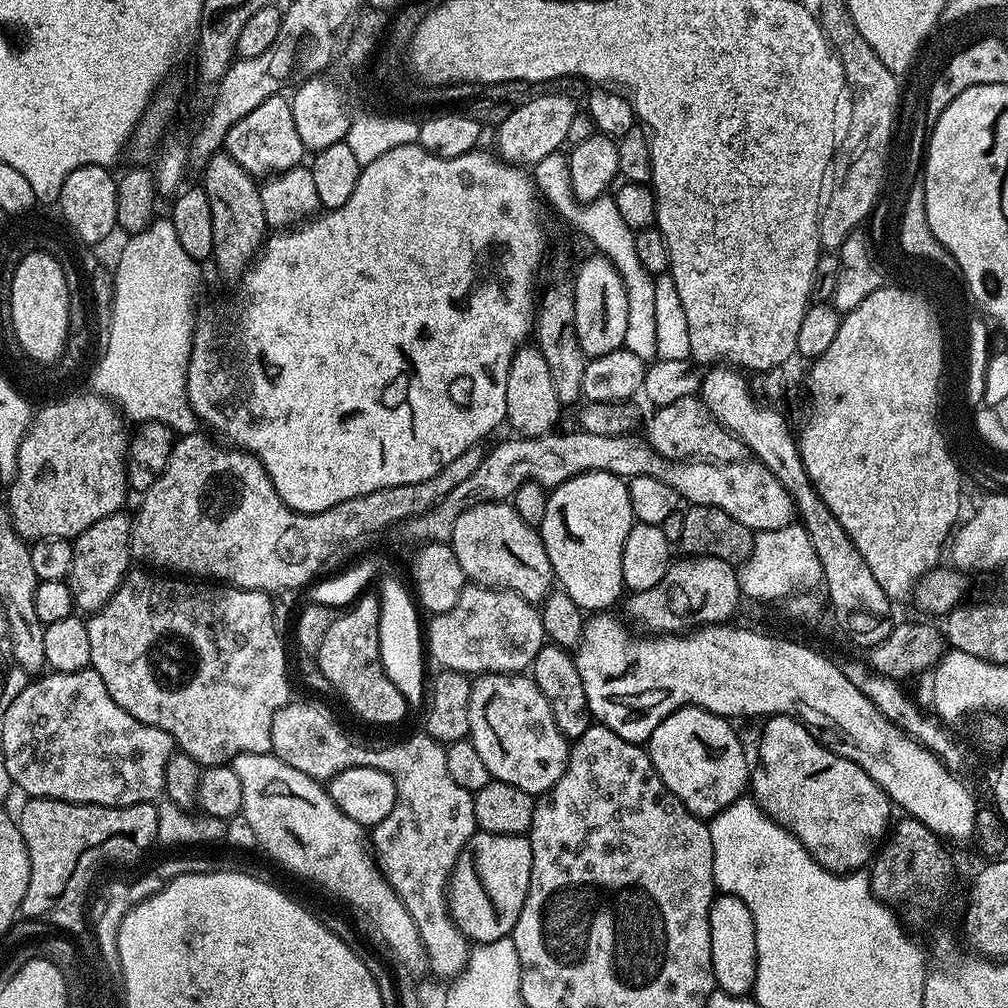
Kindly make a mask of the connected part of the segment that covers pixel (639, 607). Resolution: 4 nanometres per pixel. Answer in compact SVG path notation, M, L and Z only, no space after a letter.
M685 555L683 558L673 559L658 586L650 586L650 590L631 593L627 597L628 606L633 614L638 619L645 620L653 628L651 631L656 634L678 634L683 630L695 629L697 626L723 624L733 619L732 611L735 610L736 603L742 600L740 586L736 583L736 574L737 569L731 564L722 562L722 558Z

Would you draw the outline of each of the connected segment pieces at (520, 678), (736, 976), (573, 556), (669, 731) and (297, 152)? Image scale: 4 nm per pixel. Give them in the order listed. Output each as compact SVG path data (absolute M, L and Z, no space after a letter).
M485 672L472 680L468 736L493 780L510 782L510 786L518 786L518 790L526 790L534 798L548 792L562 778L568 765L569 741L558 730L554 714L550 714L550 702L546 702L542 690L538 690L528 674Z
M717 895L710 906L710 958L719 991L731 996L748 996L756 987L756 931L754 914L742 898Z
M583 472L581 476L570 478L556 488L551 489L546 502L546 515L538 529L546 554L550 558L555 583L580 609L588 614L600 614L608 608L626 589L622 578L622 546L626 534L630 534L634 517L630 506L630 494L627 483L621 477L609 472Z
M679 708L674 714L670 714L662 722L658 722L658 730L650 734L646 741L648 757L654 762L654 770L666 782L666 786L679 800L690 810L701 818L711 818L726 806L730 806L741 796L745 795L750 784L750 760L744 753L744 744L740 741L738 733L732 729L731 719L708 712L705 708Z
M284 94L268 97L250 114L246 114L226 134L223 151L254 178L272 178L297 167L303 161L300 159L306 156L306 149L302 138L298 138L298 130L294 130L289 97Z

